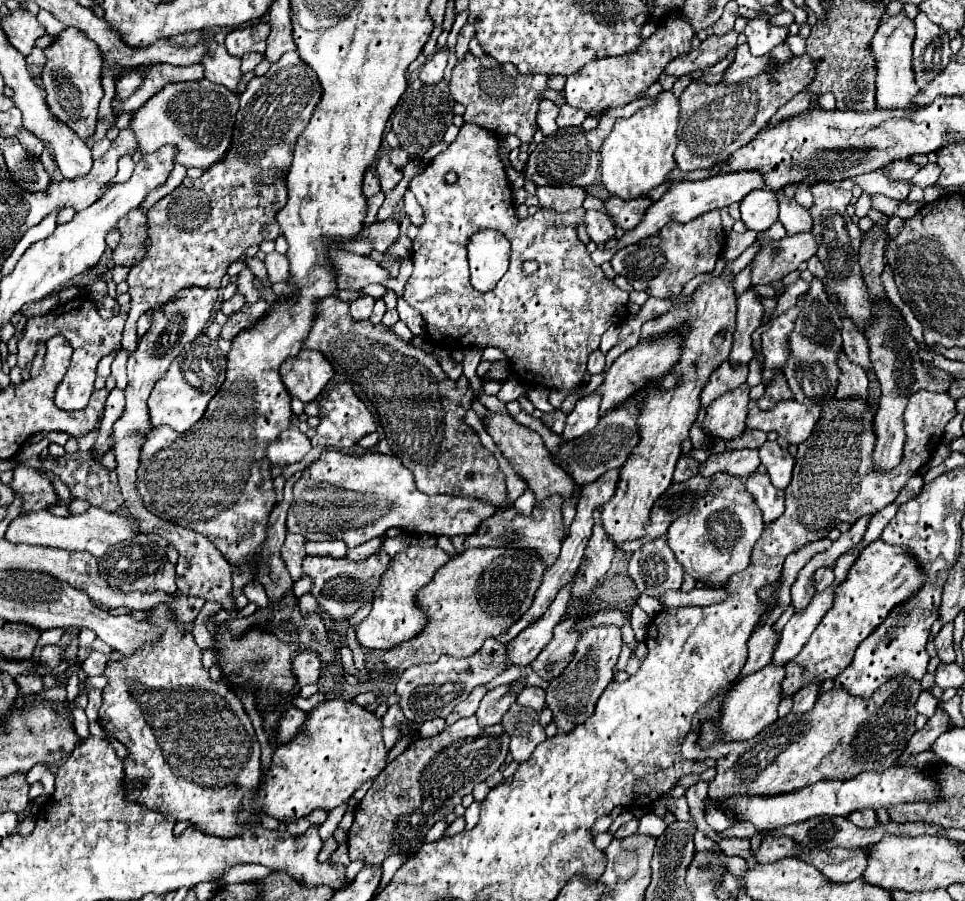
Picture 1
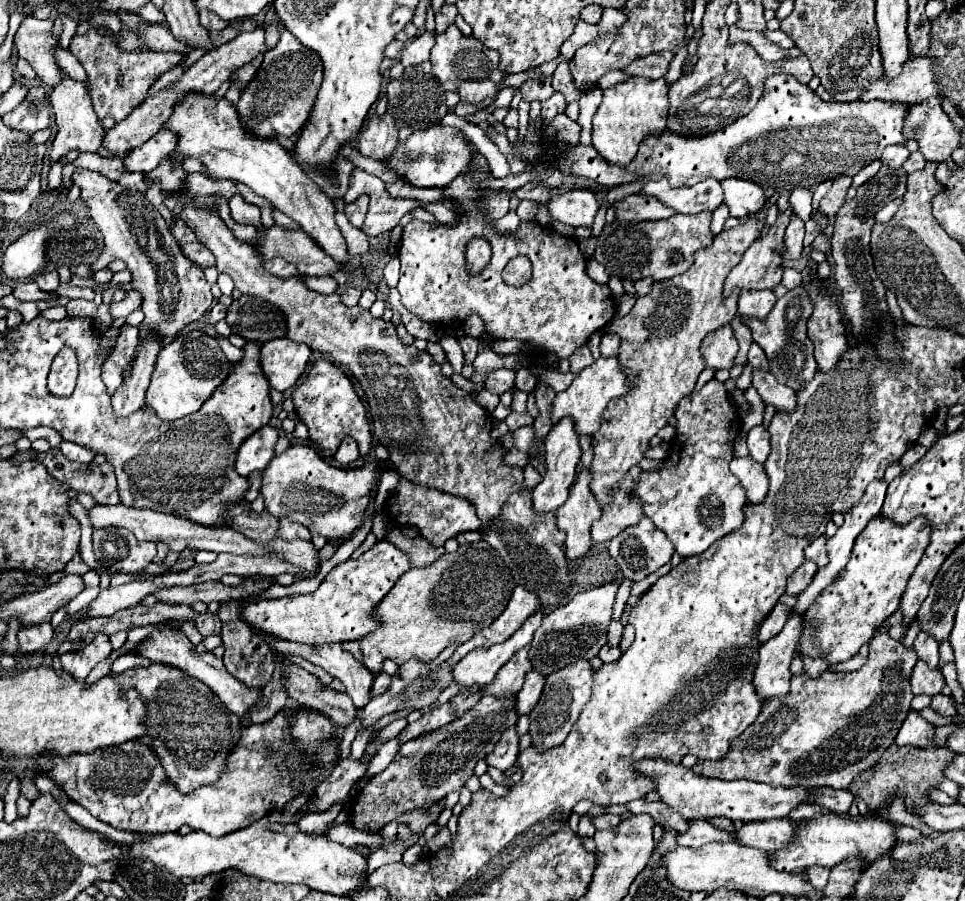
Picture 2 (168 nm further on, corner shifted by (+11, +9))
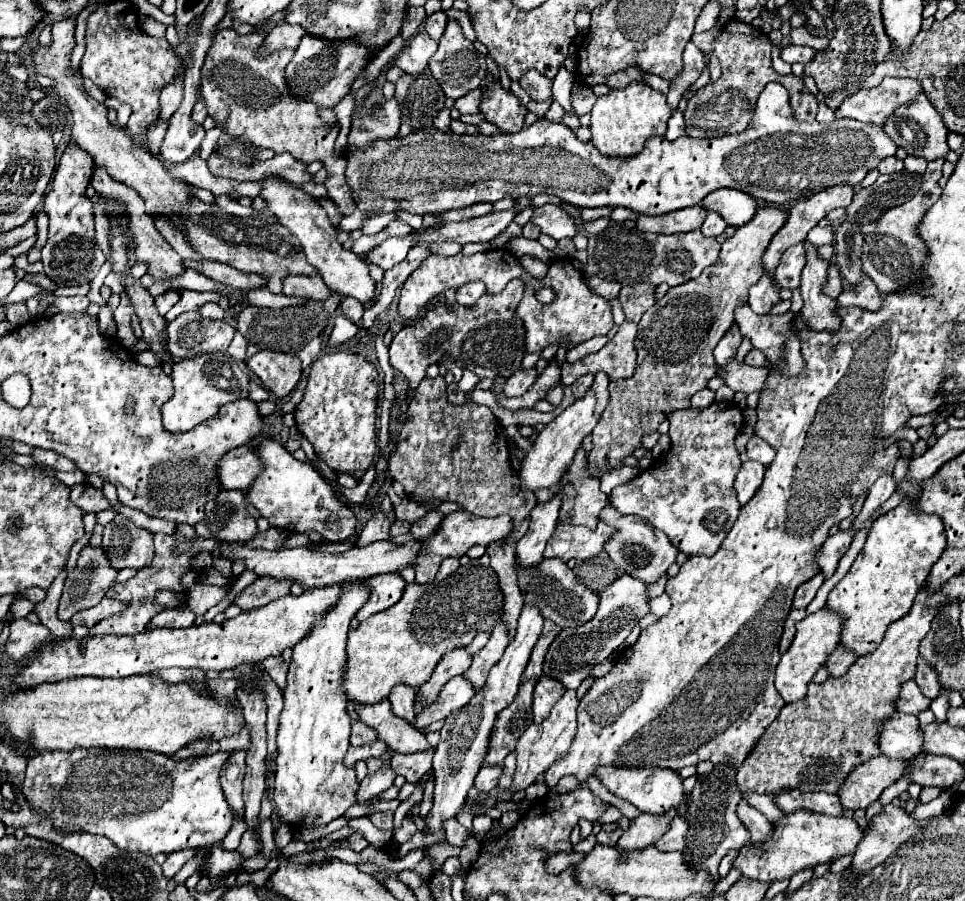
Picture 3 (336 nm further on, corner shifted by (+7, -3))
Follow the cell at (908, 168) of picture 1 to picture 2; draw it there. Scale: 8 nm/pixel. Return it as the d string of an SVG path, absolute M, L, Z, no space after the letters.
M873 161L873 163L865 165L865 167L853 177L853 187L859 187L859 185L863 185L865 181L869 181L869 179L879 171L879 167L881 167L881 161Z

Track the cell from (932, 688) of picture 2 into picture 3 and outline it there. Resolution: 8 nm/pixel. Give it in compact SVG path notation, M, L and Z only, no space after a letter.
M915 681L903 683L903 689L901 689L901 693L899 693L899 701L897 701L897 705L895 705L899 711L917 715L919 711L929 709L929 705L931 705L931 699L925 697L925 695L919 691L919 687L917 687Z

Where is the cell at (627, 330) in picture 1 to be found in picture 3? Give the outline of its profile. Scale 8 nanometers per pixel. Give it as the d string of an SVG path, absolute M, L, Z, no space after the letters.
M625 321L617 335L597 353L569 365L563 363L561 369L561 383L571 385L577 377L579 377L579 369L581 373L597 373L597 371L605 371L611 379L627 379L633 375L635 371L635 341L637 335L637 325Z

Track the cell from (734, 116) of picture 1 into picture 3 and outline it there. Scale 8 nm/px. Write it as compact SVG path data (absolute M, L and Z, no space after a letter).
M731 19L713 41L713 55L721 63L721 77L713 83L707 83L689 99L685 109L685 133L689 137L711 139L745 131L755 113L757 97L769 81L779 81L781 85L787 87L791 105L799 117L815 119L817 115L815 95L809 93L801 77L795 75L783 77L771 67L771 41L769 37L765 37L765 33L757 31L747 23Z

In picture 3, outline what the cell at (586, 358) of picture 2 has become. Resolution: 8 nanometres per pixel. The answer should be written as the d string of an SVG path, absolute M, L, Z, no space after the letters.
M587 373L587 375L583 375L583 377L579 377L573 385L571 385L571 389L573 389L573 395L575 397L583 397L583 393L591 387L591 383L593 383L593 375L591 373Z

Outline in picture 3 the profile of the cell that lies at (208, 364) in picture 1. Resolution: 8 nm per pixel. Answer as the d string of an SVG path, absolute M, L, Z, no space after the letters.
M225 351L223 353L203 353L185 361L177 361L171 367L173 379L173 397L167 399L161 407L163 427L167 431L189 431L199 423L213 417L221 405L247 397L249 375L243 367L235 363Z

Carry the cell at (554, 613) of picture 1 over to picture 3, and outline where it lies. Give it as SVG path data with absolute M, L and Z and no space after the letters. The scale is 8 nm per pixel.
M463 675L459 677L453 677L445 687L443 691L439 693L437 701L427 707L427 709L421 709L417 713L417 729L423 731L427 729L427 725L431 725L433 721L439 721L439 719L445 719L451 711L457 711L461 707L465 707L481 689L473 687L473 683L469 679L465 679Z

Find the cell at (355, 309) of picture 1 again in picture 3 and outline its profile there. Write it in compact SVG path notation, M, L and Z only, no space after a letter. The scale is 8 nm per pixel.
M341 297L341 311L343 311L343 315L345 315L349 321L359 323L365 307L363 307L363 303L357 301L355 297Z

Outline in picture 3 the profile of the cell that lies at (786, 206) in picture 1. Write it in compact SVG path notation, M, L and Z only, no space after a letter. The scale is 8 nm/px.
M793 245L787 249L779 261L779 267L775 271L775 279L781 287L787 289L797 289L801 281L801 271L805 265L805 247Z

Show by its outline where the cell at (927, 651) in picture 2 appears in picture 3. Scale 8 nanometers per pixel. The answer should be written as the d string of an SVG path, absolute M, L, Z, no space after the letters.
M923 657L917 659L917 675L915 675L915 683L919 685L921 693L929 699L935 699L941 691L939 685L939 673L935 671L935 667L931 667Z

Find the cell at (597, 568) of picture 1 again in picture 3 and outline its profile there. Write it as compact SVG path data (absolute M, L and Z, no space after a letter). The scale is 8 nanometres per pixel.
M583 447L573 459L567 477L575 481L577 497L573 497L571 501L563 501L563 519L559 523L583 525L593 531L599 523L601 509L609 505L609 497L601 493L599 481L593 481L593 477L587 473L587 455Z

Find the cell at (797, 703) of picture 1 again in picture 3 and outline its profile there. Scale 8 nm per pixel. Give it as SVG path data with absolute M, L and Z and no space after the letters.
M837 647L837 649L829 655L829 659L827 659L827 663L825 663L823 667L827 669L829 677L839 679L839 677L843 677L843 675L847 673L847 669L855 663L855 659L857 659L857 657L855 657L851 651L847 651L847 649L843 649L843 647Z

